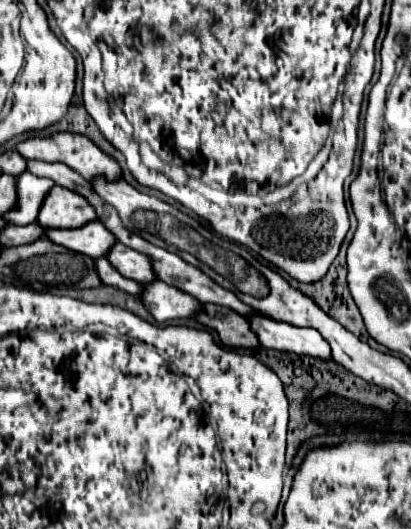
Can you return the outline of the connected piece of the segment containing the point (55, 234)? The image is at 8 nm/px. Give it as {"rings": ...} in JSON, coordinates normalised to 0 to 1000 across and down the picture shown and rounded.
{"rings":[[[224,418],[190,433],[117,433],[112,448],[170,474],[209,478],[229,490],[258,486],[258,478],[282,463],[282,448],[243,418]]]}

